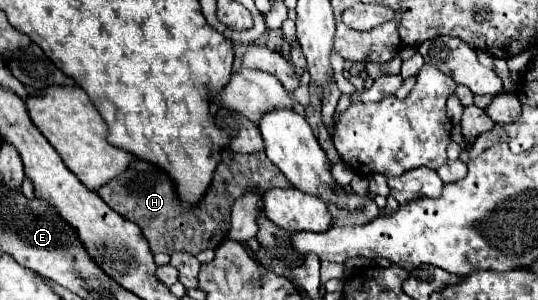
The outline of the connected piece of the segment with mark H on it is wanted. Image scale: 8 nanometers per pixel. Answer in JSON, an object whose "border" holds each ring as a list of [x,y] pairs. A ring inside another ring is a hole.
{"border":[[[226,149],[222,151],[222,163],[214,173],[214,181],[208,193],[192,211],[186,211],[178,205],[178,195],[170,177],[160,167],[142,159],[134,159],[122,175],[96,189],[96,193],[110,209],[134,221],[142,229],[152,253],[172,255],[176,251],[186,251],[190,255],[196,255],[204,249],[216,249],[224,241],[224,236],[229,230],[232,203],[238,197],[242,197],[246,189],[258,189],[260,193],[264,193],[276,187],[290,188],[292,184],[266,157],[266,153],[260,151],[250,155],[238,155]]]}

